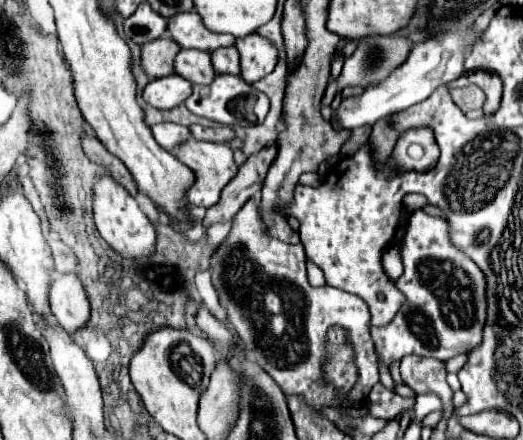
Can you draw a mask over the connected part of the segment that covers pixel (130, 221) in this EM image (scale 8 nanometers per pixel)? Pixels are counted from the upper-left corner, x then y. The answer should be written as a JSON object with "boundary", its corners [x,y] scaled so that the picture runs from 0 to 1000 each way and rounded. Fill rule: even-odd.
{"boundary":[[[197,393],[178,416],[178,489],[182,511],[201,548],[235,584],[273,584],[296,566],[296,516],[281,489],[262,470],[262,457],[243,439],[235,420],[216,411],[208,393]]]}

